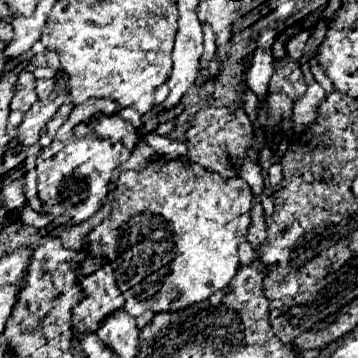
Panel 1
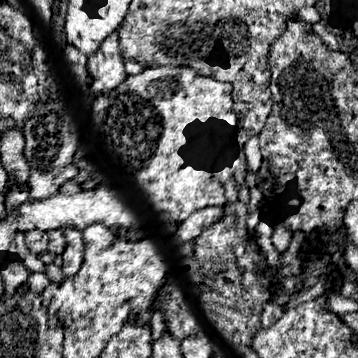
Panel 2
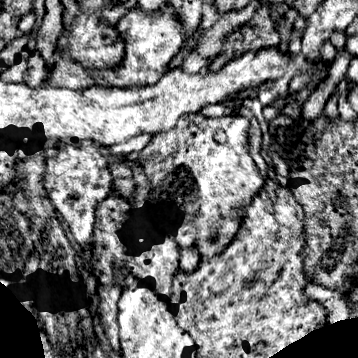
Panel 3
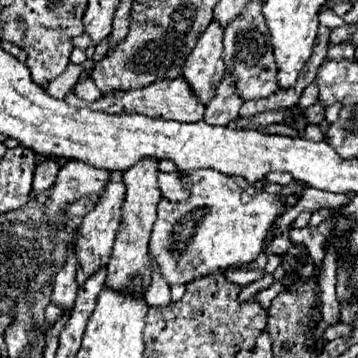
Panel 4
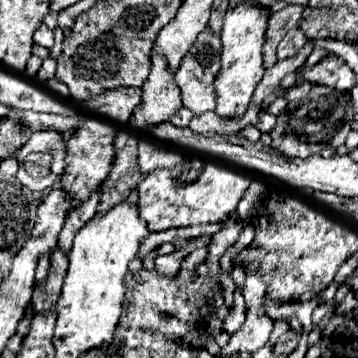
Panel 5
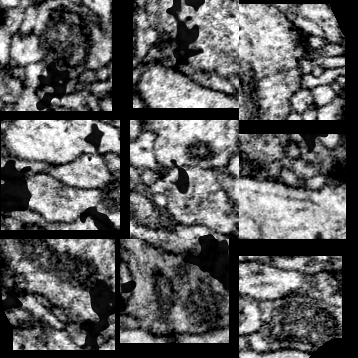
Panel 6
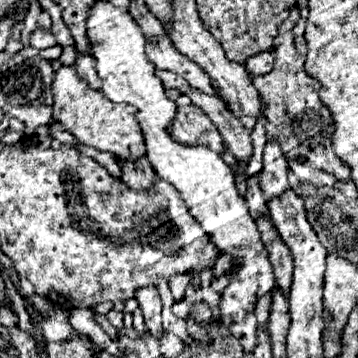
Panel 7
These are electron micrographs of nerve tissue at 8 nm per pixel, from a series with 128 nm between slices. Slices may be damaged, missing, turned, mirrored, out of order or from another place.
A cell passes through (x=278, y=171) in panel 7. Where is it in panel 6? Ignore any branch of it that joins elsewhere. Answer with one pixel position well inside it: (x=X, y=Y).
(x=261, y=280)

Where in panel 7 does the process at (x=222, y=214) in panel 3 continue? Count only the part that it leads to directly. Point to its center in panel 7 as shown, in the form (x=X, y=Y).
(x=108, y=127)

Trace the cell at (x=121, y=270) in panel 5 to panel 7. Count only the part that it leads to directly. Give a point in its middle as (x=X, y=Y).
(x=207, y=187)

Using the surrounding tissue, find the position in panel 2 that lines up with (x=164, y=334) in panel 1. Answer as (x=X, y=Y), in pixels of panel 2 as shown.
(x=154, y=42)

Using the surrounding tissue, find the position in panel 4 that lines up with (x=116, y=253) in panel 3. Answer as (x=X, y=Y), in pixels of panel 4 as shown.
(x=101, y=286)

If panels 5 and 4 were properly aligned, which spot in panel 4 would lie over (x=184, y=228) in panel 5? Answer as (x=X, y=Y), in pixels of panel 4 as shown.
(x=206, y=259)

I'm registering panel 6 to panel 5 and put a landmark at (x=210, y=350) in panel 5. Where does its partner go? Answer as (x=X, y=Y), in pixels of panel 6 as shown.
(x=340, y=70)

